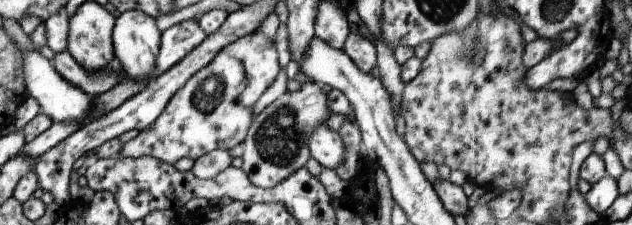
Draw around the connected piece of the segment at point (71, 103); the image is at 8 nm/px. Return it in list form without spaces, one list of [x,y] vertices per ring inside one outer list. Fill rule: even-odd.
[[[33,47],[30,51],[22,52],[22,77],[27,91],[25,96],[32,96],[38,104],[39,113],[48,116],[52,122],[80,121],[91,110],[93,98],[81,92],[76,86],[69,84],[49,64],[49,62]]]

